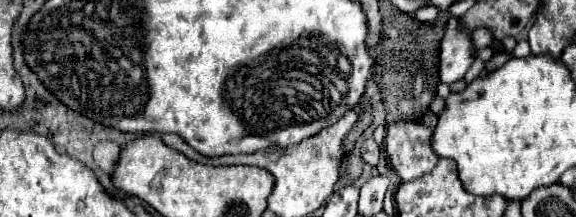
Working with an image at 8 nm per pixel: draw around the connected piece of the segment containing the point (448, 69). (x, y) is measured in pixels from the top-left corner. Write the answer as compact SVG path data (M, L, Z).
M451 18L439 44L439 80L451 84L461 80L473 64L473 44L467 30L459 30L459 20Z

